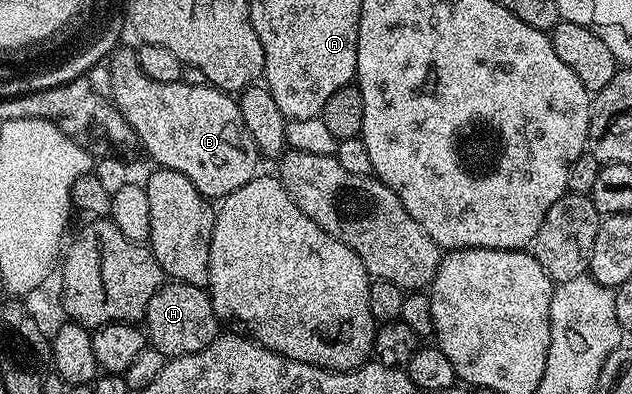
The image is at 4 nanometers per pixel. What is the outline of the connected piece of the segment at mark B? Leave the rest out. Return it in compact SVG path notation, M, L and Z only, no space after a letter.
M134 49L115 50L110 59L113 88L110 97L115 107L139 137L140 147L155 161L156 167L181 172L181 176L189 176L203 197L208 200L222 200L227 195L237 192L241 184L249 184L259 173L261 155L253 136L249 136L249 128L245 128L245 119L241 116L238 101L228 91L219 90L210 84L206 86L190 86L188 82L158 82L149 80L145 72L141 72L139 55Z

